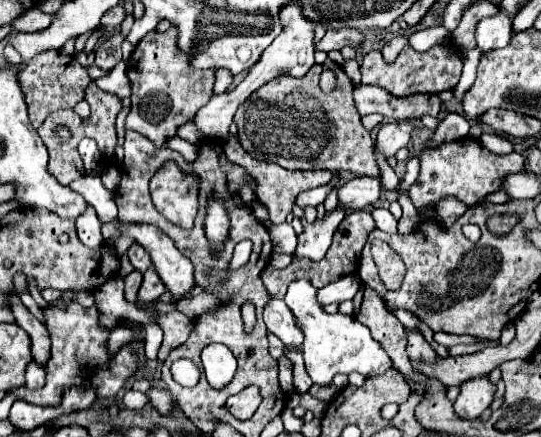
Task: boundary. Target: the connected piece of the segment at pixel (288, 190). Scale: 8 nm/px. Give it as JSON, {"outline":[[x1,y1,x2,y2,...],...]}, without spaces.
{"outline":[[232,137,226,139,226,157,230,157,230,161,242,165,256,179,256,183,258,183,256,197,258,197,258,201,262,201,268,207,268,213,270,213,272,223,286,221,286,217,290,215,290,211,294,207,294,199,296,199,296,195,300,191,308,191,308,189,323,186,334,177,332,171,326,171,326,169,324,171,322,169,318,169,318,171,288,171,288,169,284,169,284,167,280,167,276,163,258,161,254,157,250,157,250,153,246,153,242,149,242,145,236,139,232,139]]}

